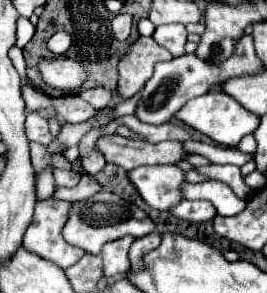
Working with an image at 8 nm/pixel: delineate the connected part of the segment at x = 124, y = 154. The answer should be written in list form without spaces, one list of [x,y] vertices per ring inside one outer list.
[[[121,135],[99,139],[97,149],[103,151],[107,163],[115,163],[127,171],[135,169],[137,165],[175,165],[189,155],[179,141],[147,143],[129,141]]]

